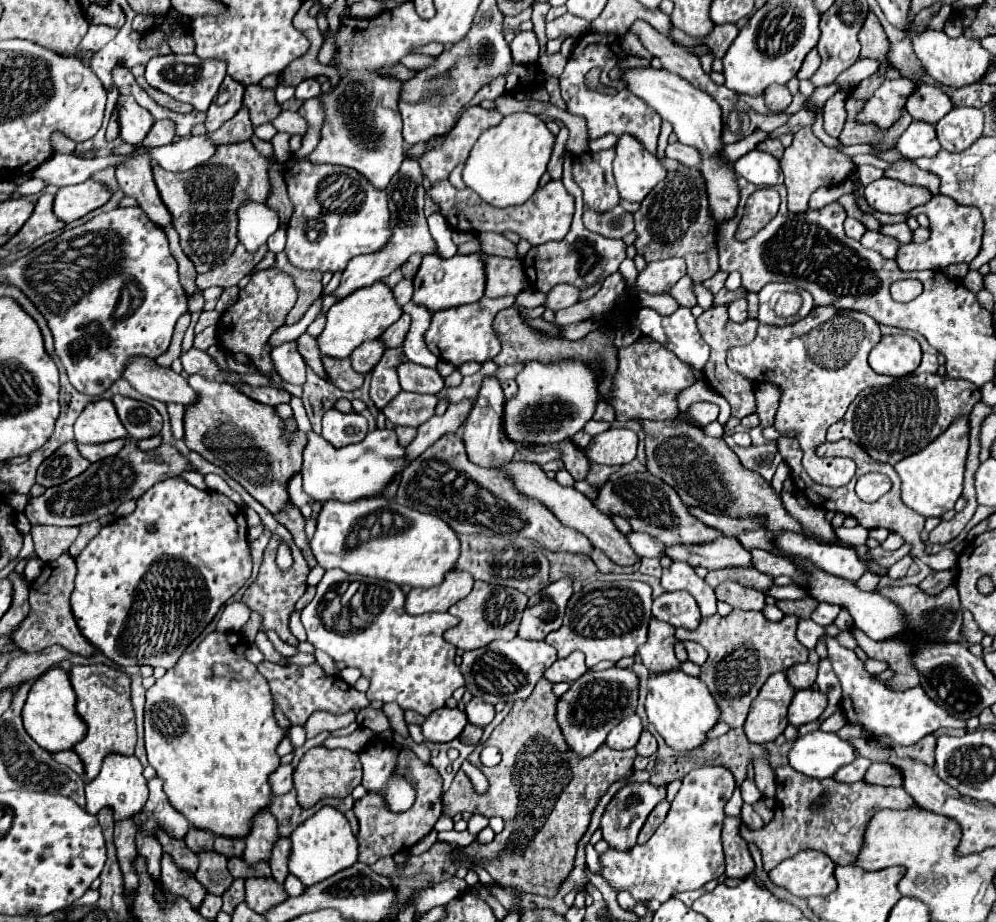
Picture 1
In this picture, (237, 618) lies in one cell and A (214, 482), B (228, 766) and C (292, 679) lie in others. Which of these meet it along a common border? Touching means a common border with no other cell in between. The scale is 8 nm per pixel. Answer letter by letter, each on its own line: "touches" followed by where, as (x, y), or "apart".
A: apart
B: touches (228, 631)
C: apart

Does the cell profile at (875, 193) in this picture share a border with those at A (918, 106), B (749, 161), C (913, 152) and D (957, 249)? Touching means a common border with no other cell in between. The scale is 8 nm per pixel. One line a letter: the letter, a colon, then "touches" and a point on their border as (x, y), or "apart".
A: apart
B: apart
C: apart
D: touches (921, 204)

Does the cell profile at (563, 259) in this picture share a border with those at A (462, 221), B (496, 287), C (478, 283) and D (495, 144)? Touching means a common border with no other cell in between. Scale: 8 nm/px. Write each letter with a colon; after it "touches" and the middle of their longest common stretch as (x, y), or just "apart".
A: touches (558, 240)
B: touches (526, 274)
C: apart
D: apart

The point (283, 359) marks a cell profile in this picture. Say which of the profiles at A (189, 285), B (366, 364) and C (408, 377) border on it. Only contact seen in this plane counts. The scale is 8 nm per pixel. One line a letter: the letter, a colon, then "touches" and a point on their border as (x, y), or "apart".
A: apart
B: apart
C: apart

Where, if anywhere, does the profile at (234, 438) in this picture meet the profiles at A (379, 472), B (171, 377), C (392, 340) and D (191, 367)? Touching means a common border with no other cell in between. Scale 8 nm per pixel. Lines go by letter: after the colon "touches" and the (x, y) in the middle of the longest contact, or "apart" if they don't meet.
A: touches (303, 448)
B: touches (194, 390)
C: apart
D: touches (204, 377)

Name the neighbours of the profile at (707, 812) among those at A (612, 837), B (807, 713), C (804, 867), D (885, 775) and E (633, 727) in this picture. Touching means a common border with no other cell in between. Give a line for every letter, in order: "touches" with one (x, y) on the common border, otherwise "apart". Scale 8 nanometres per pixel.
A: touches (621, 850)
B: apart
C: apart
D: apart
E: apart

